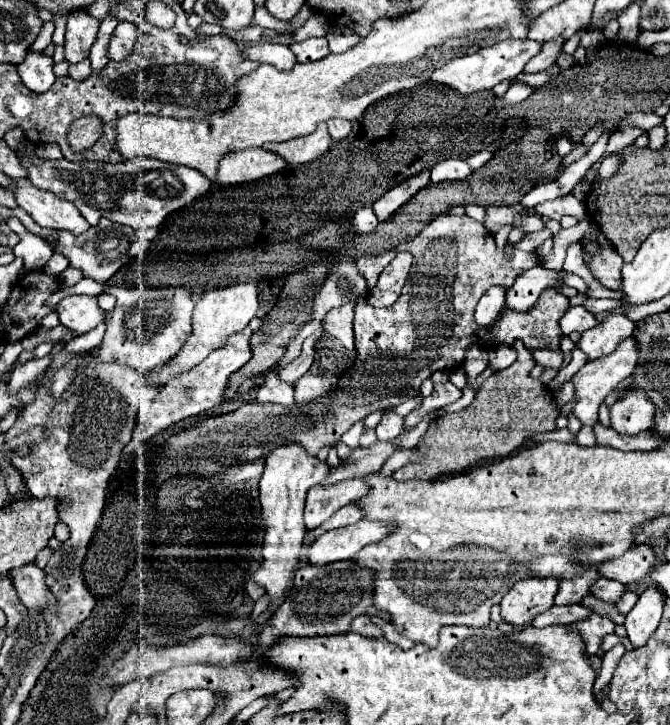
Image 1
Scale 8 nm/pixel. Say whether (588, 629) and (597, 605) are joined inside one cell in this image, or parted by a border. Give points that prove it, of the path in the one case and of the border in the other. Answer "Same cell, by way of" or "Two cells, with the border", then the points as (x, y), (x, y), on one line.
Two cells, with the border (592, 611), (598, 613), (599, 615), (602, 615), (602, 617), (609, 617), (614, 623), (616, 623), (616, 625)

